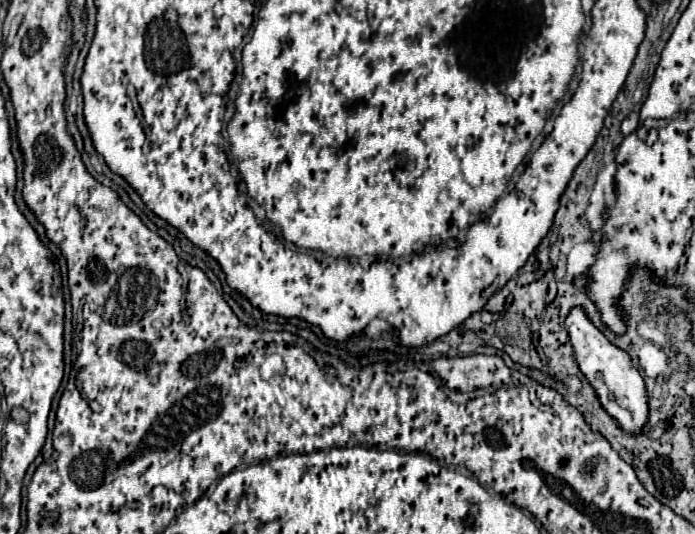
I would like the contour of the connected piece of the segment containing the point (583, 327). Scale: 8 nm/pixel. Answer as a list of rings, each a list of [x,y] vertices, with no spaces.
[[[573,309],[567,317],[567,331],[575,349],[575,359],[595,389],[603,409],[619,423],[623,431],[629,435],[641,435],[647,427],[647,415],[649,415],[649,403],[647,403],[647,391],[645,383],[641,381],[641,375],[635,367],[631,367],[631,359],[625,351],[617,349],[607,341],[607,337],[587,319],[583,309]]]

